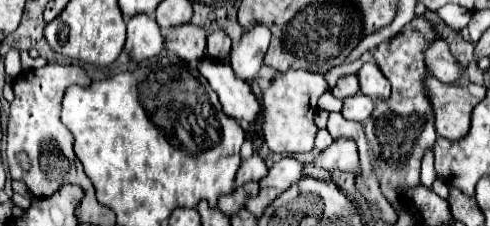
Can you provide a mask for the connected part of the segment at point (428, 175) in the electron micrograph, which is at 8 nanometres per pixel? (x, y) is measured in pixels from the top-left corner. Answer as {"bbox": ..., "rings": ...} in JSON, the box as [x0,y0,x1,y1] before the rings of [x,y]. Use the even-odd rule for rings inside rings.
{"bbox":[421,151,435,189],"rings":[[[429,151],[425,157],[423,157],[423,165],[421,165],[421,183],[425,187],[431,189],[431,183],[435,181],[435,169],[433,169],[433,151]]]}

